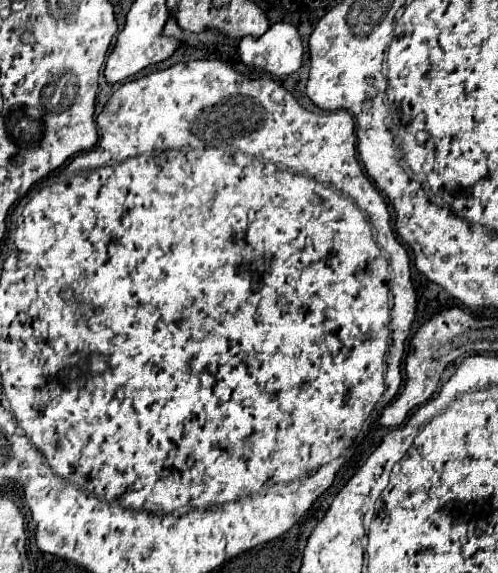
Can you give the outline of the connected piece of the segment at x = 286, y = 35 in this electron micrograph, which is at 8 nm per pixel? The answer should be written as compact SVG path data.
M275 23L261 37L243 37L239 55L243 63L275 77L295 73L303 65L303 43L299 29L291 23Z

